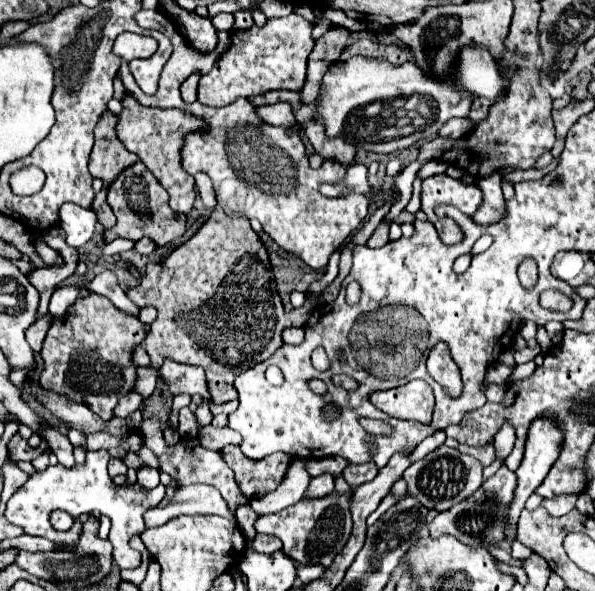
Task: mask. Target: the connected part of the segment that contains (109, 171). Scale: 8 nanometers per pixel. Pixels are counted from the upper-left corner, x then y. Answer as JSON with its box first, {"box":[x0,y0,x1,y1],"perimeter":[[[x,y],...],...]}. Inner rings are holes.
{"box":[88,112,138,184],"perimeter":[[[106,112],[94,130],[95,144],[90,154],[88,169],[94,178],[110,184],[124,168],[132,166],[138,156],[128,152],[116,134],[116,116]]]}

